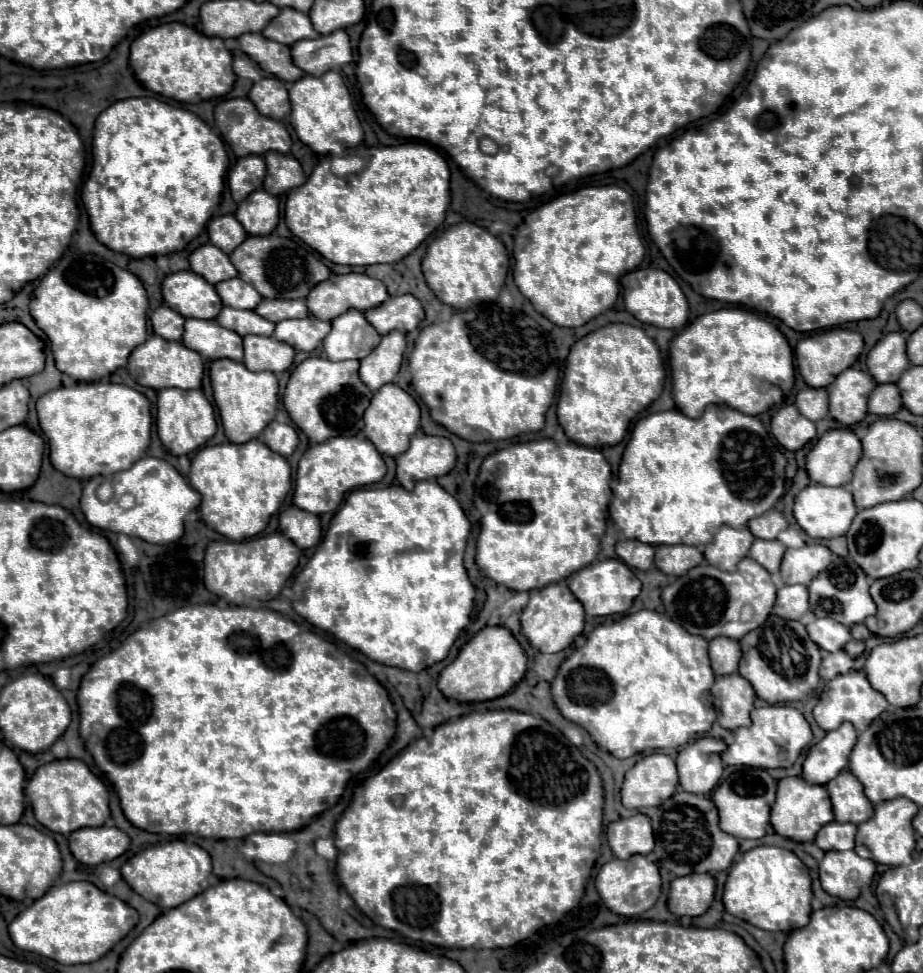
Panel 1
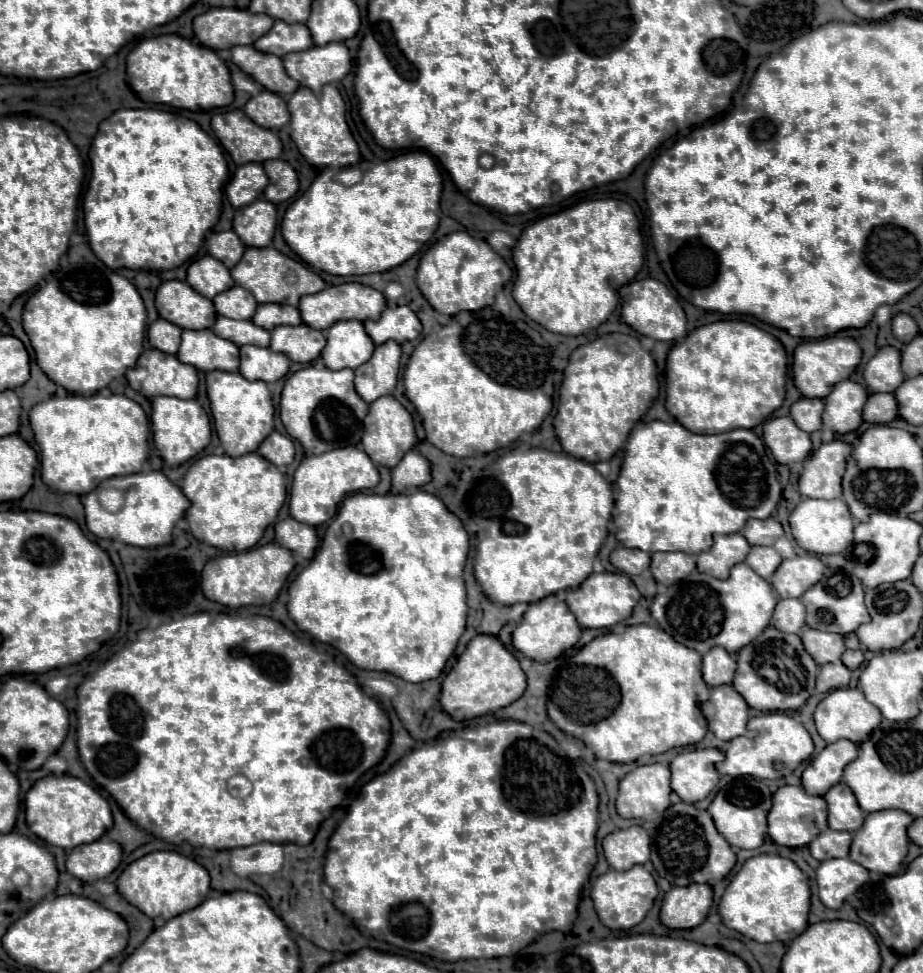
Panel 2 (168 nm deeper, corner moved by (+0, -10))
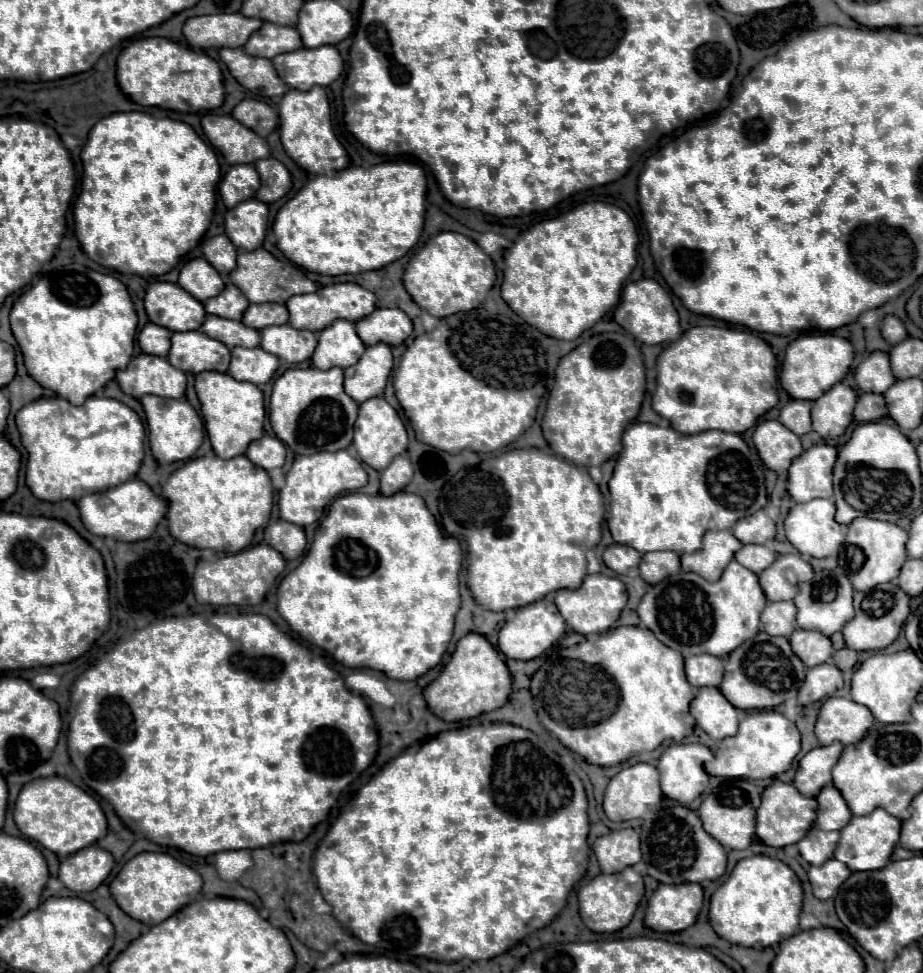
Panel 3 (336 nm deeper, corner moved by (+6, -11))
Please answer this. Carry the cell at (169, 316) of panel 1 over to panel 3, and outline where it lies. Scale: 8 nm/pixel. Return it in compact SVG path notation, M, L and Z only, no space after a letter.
M148 322L142 328L142 332L138 334L138 344L140 344L142 352L146 352L146 354L166 356L170 352L170 336L172 336L172 332L168 328Z

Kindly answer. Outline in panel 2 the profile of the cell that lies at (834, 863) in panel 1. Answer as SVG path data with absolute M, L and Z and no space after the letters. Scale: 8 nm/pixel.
M848 857L826 859L816 869L820 901L830 909L840 909L844 899L856 893L868 879L868 871Z

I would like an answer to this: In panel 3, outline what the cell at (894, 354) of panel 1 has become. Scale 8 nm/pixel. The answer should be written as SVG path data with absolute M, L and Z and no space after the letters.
M872 352L856 368L854 378L862 392L876 392L876 394L884 394L896 382L886 352Z

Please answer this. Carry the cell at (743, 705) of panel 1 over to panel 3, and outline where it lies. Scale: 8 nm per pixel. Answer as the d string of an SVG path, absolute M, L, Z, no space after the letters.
M700 688L690 704L690 714L714 740L736 736L738 732L738 710L718 688Z

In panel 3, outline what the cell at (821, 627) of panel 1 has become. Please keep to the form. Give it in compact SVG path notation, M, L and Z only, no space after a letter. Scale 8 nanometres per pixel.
M796 628L792 632L790 644L792 644L792 650L796 652L796 656L800 656L800 660L804 660L806 668L828 662L834 652L828 636L824 636L820 632L812 632L812 630L802 630L802 628Z

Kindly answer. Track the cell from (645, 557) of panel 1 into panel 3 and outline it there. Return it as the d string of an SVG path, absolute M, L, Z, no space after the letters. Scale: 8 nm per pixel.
M610 544L606 550L604 550L604 564L614 570L616 574L628 574L630 568L638 566L640 560L642 560L642 554L636 552L634 548L628 548L628 546L622 546L622 544Z

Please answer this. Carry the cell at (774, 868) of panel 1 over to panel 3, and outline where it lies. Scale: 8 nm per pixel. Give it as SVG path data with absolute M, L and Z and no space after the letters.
M750 856L740 860L730 878L710 898L710 924L716 934L732 944L766 948L798 932L802 886L798 876L778 858Z

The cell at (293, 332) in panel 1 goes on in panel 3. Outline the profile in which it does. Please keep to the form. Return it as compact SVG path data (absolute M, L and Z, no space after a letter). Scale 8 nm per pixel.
M290 324L268 326L260 332L260 336L262 336L260 346L266 352L276 354L278 358L290 364L300 364L304 360L310 360L318 344L316 334L312 334L310 330L296 330Z

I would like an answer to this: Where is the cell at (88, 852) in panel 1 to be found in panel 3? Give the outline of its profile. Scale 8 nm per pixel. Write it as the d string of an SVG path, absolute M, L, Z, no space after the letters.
M88 846L80 852L74 852L60 864L58 878L72 892L90 892L108 878L112 866L114 858L108 850L100 846Z

